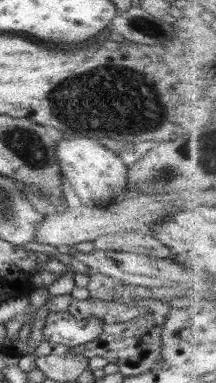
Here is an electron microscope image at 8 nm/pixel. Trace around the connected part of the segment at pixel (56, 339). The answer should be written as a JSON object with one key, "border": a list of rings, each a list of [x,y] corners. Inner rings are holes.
{"border":[[[67,311],[51,313],[46,317],[42,329],[44,339],[50,343],[79,348],[80,344],[87,344],[101,334],[101,319],[97,317],[77,321]]]}

